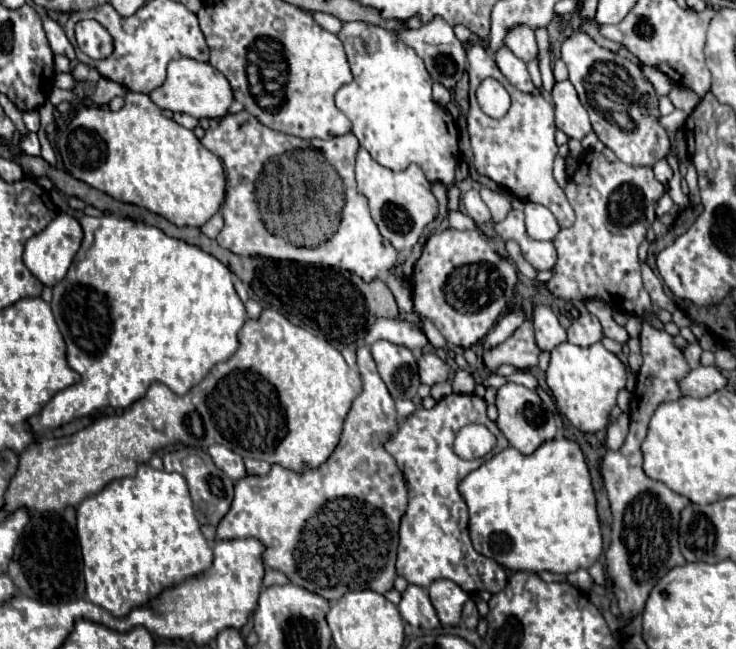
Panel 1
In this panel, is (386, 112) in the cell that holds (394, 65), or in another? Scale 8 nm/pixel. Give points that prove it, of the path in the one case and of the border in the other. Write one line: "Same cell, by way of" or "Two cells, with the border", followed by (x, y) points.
Same cell, by way of (394, 89)

